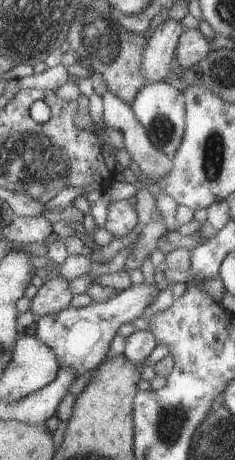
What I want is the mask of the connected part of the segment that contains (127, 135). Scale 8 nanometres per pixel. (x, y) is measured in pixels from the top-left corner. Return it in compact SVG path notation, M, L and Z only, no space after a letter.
M106 92L102 97L106 125L121 133L123 147L132 161L147 178L167 175L171 171L171 160L151 145L145 129L131 111L130 105L120 101L113 93Z

